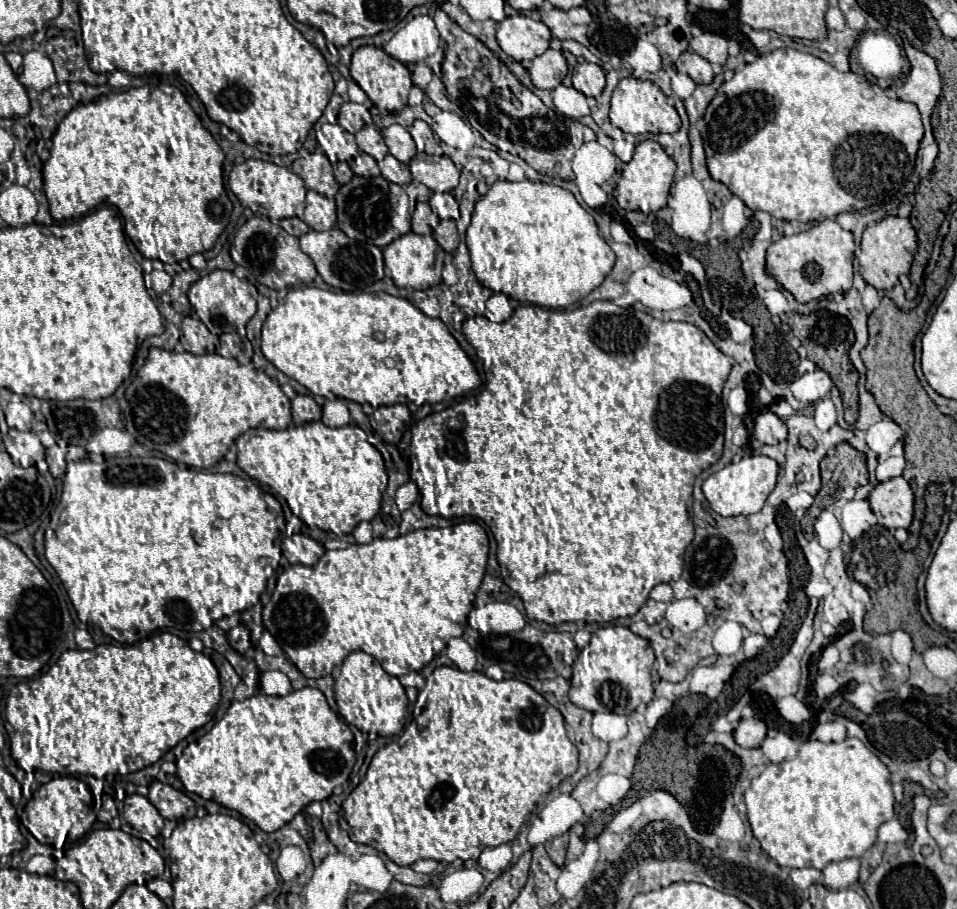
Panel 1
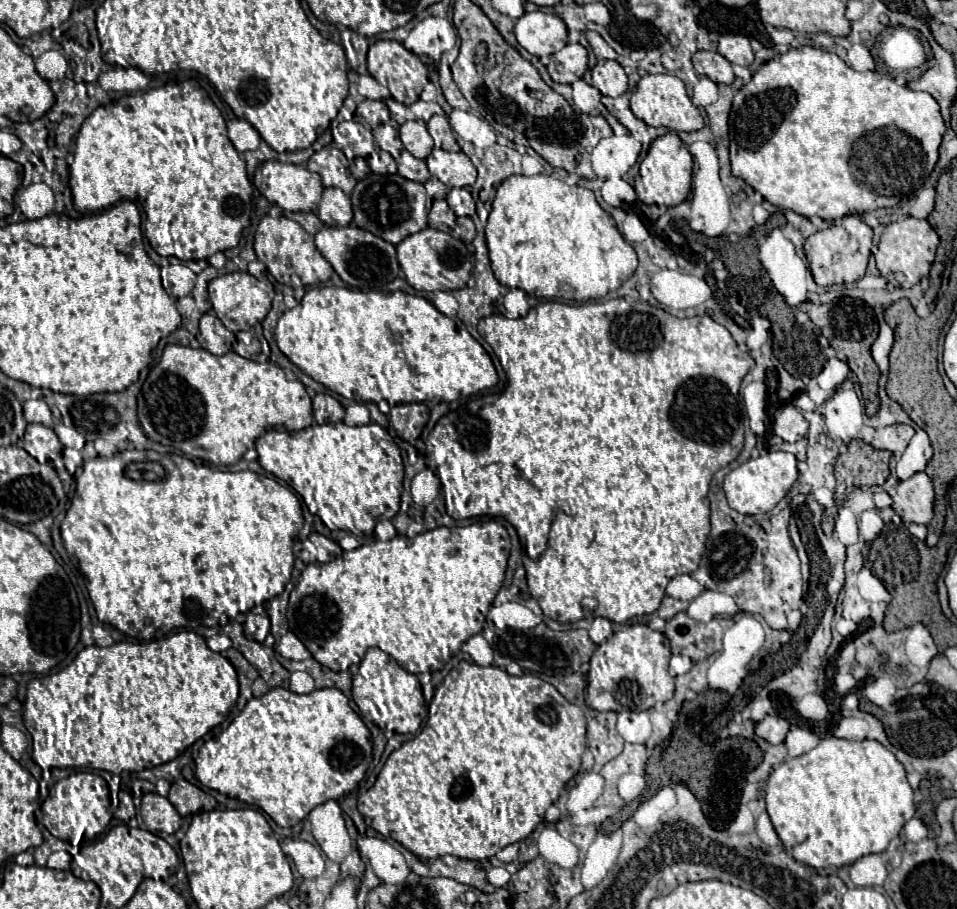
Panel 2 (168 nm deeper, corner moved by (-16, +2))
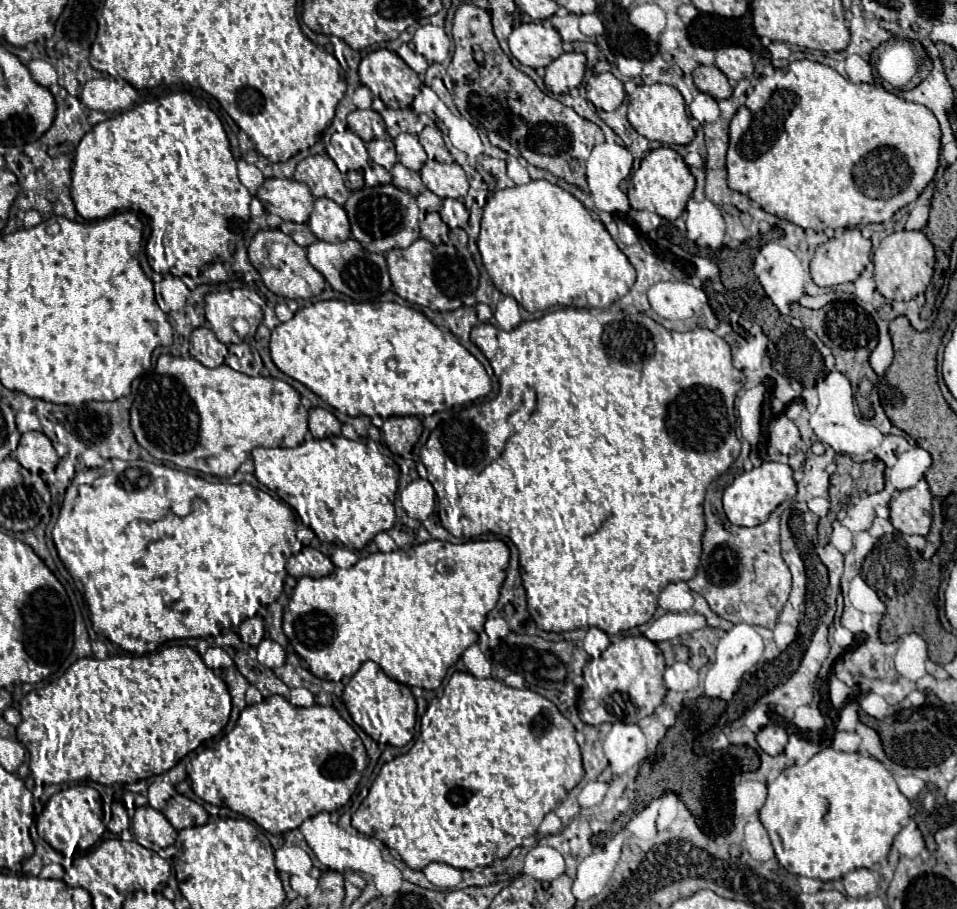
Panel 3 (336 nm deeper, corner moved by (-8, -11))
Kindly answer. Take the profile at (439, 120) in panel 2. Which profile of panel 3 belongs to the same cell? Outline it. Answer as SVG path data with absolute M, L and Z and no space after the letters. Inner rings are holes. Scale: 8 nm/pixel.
M424 128L418 134L418 140L424 146L428 158L438 160L438 162L452 162L452 156L444 146L444 138L442 138L442 132L438 128Z

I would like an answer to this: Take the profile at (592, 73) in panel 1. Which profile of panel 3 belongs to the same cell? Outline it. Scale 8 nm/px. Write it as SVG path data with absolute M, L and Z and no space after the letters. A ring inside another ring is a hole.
M612 72L594 74L586 82L586 94L588 94L588 100L596 108L606 110L606 112L614 112L622 104L624 96L626 96L622 82Z

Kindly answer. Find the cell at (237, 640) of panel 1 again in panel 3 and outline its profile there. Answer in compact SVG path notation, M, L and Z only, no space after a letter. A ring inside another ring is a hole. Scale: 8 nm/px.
M258 616L244 620L238 627L238 635L244 643L257 647L265 635L263 620Z

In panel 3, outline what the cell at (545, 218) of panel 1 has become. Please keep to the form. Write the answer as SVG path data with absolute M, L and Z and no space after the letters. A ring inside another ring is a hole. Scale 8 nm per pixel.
M532 180L530 184L524 186L512 186L512 188L504 188L494 192L494 196L486 202L483 208L480 232L478 236L478 249L482 254L482 262L484 268L488 272L488 276L492 278L494 286L504 294L504 296L514 296L516 302L526 308L528 312L536 312L536 310L548 310L548 308L556 308L556 306L564 306L564 308L598 308L598 310L606 310L612 302L616 302L618 298L622 298L636 280L636 272L632 268L632 264L628 262L628 258L620 252L620 248L616 246L616 242L612 240L612 236L608 234L608 230L604 228L604 224L594 218L582 204L578 198L574 198L570 192L562 190L560 186L550 184L548 180Z

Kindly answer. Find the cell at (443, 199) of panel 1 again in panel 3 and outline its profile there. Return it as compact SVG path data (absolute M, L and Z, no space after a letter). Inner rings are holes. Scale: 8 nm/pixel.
M447 198L444 200L443 207L440 209L439 214L443 222L447 224L450 229L462 228L469 234L469 212L463 202L457 199Z

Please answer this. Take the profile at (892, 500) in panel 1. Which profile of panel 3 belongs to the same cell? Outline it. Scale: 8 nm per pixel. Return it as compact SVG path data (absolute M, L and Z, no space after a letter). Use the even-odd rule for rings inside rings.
M926 480L898 492L890 502L890 522L902 534L926 536L932 522L932 496Z

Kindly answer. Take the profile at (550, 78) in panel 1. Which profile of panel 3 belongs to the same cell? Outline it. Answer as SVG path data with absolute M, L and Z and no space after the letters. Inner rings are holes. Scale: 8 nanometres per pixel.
M580 52L562 54L546 66L544 84L552 94L568 94L572 88L580 86L586 70L586 56Z

